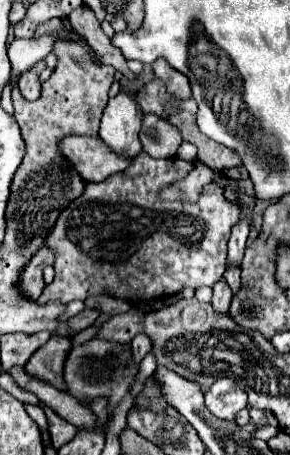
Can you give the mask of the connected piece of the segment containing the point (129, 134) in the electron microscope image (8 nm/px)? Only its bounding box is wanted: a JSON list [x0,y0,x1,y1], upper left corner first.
[99,92,143,158]

